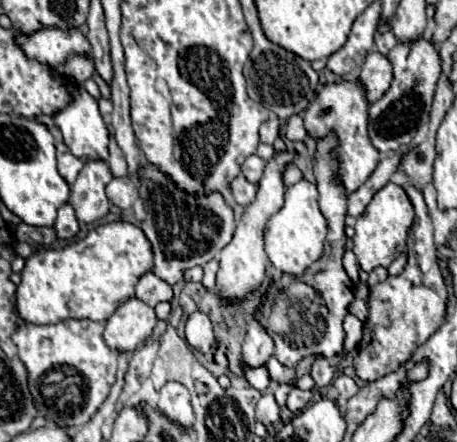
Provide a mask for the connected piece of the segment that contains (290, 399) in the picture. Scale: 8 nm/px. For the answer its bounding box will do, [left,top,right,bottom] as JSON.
[287,386,313,412]

